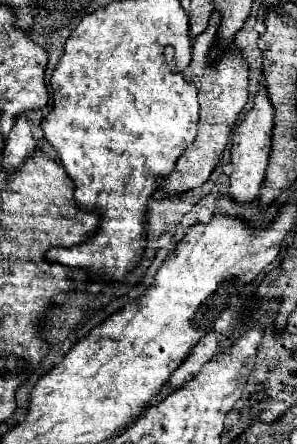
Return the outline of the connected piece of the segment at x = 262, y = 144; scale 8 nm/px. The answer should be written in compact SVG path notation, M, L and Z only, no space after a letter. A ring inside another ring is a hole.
M259 86L259 92L255 96L255 106L251 112L243 118L243 122L233 130L231 136L231 164L233 172L229 176L229 190L227 196L235 200L237 204L249 204L255 202L265 178L265 168L267 168L267 158L271 150L271 102L267 100L267 92L263 92L263 86Z

